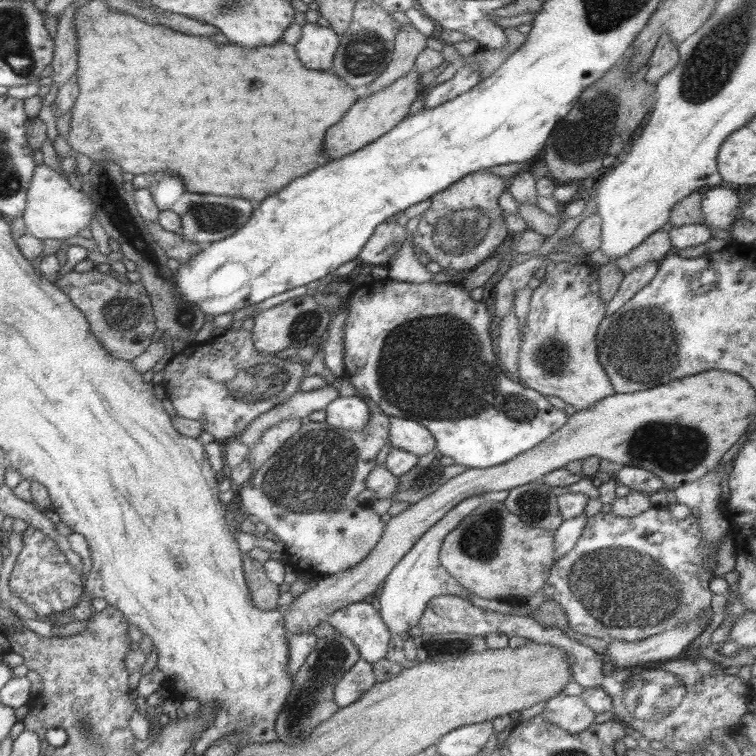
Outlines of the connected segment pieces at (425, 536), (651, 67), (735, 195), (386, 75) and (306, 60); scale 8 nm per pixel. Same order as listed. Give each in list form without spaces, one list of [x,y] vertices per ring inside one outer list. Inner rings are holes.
[[[505,490],[486,493],[482,492],[477,496],[474,495],[469,499],[464,500],[454,509],[449,510],[449,512],[447,512],[435,525],[429,527],[429,530],[426,530],[421,534],[414,546],[403,555],[403,558],[401,558],[401,560],[393,566],[393,569],[389,574],[387,574],[385,581],[380,586],[381,593],[377,596],[377,600],[379,600],[379,616],[381,617],[383,624],[385,624],[386,629],[390,632],[390,639],[385,657],[392,663],[405,664],[405,669],[409,668],[409,666],[407,666],[407,660],[403,657],[403,641],[409,636],[409,628],[411,628],[411,626],[416,626],[419,622],[422,612],[425,610],[427,601],[430,598],[433,598],[433,596],[443,594],[451,594],[459,597],[465,596],[465,600],[481,610],[492,610],[499,614],[522,613],[520,608],[516,605],[511,605],[506,603],[506,601],[500,601],[499,599],[487,600],[478,597],[471,591],[467,591],[445,572],[438,559],[440,544],[442,543],[444,536],[459,525],[459,522],[462,522],[465,516],[468,516],[471,511],[481,504],[481,502],[503,502],[508,495],[508,491]]]
[[[661,34],[656,45],[647,59],[648,66],[645,71],[645,78],[649,84],[654,84],[677,62],[678,50],[673,42],[669,42],[667,34]]]
[[[721,184],[702,190],[702,213],[704,224],[710,230],[729,229],[739,216],[742,189]]]
[[[401,25],[401,29],[394,39],[394,49],[390,53],[390,61],[375,80],[354,89],[357,99],[369,97],[413,70],[414,60],[417,54],[426,47],[425,44],[426,37],[413,29],[413,25]]]
[[[315,23],[301,27],[301,38],[294,47],[298,59],[305,68],[330,71],[338,44],[339,35],[331,28],[323,28]]]

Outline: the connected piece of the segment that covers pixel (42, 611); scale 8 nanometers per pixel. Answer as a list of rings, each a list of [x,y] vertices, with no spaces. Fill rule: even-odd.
[[[27,526],[25,531],[20,533],[23,544],[19,548],[18,557],[9,576],[9,590],[15,596],[21,597],[25,604],[28,604],[33,612],[36,612],[38,619],[45,619],[51,614],[61,613],[73,608],[83,593],[83,577],[77,574],[74,568],[67,562],[66,556],[60,551],[53,539],[49,539],[43,532]]]

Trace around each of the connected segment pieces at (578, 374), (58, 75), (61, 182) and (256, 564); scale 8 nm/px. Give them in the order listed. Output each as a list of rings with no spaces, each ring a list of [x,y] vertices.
[[[556,257],[543,265],[544,276],[532,290],[528,313],[521,328],[522,336],[517,353],[518,381],[543,396],[557,396],[577,411],[591,406],[614,392],[596,353],[596,330],[605,314],[606,302],[601,300],[598,273],[585,263],[570,263]]]
[[[77,1],[71,3],[57,17],[50,77],[53,84],[58,87],[63,86],[70,75],[77,70],[77,35],[75,35],[75,29],[73,29],[74,10],[77,6]]]
[[[43,163],[34,168],[21,216],[26,234],[41,241],[56,239],[70,242],[81,229],[89,228],[92,216],[95,216],[94,204],[87,192],[73,188],[61,172],[53,171]]]
[[[245,554],[242,559],[242,570],[252,603],[259,610],[275,609],[279,598],[278,586],[265,577],[262,562]]]

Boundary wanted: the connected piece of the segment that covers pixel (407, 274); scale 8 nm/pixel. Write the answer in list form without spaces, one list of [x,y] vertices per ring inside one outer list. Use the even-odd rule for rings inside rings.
[[[405,241],[401,247],[396,257],[386,265],[387,278],[399,282],[414,282],[415,284],[431,282],[434,274],[426,270],[425,265],[421,265],[411,252],[414,247],[413,242]]]

